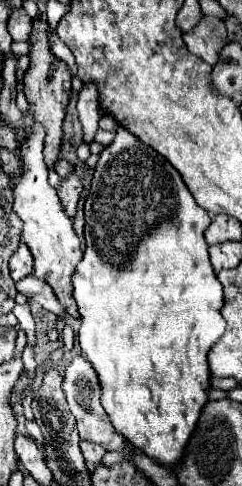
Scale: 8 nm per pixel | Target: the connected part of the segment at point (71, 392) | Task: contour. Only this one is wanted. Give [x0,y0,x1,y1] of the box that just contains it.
[61,356,129,452]

